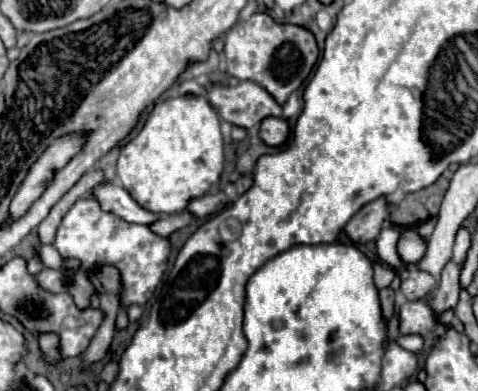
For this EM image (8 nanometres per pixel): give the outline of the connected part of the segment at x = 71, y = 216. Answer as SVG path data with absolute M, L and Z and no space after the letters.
M78 199L72 209L64 215L54 247L62 257L78 257L82 261L84 271L92 271L100 263L112 263L120 269L122 275L122 305L130 307L132 303L144 305L156 285L160 283L166 267L168 267L168 255L170 255L170 243L168 239L162 239L154 235L146 225L134 225L128 221L122 221L120 217L114 217L112 213L102 213L94 201Z

